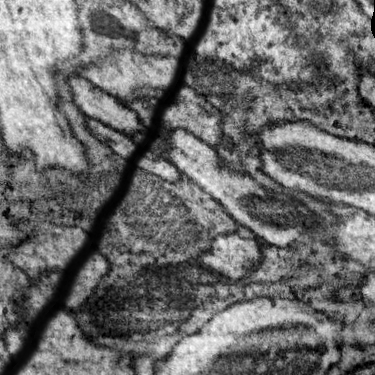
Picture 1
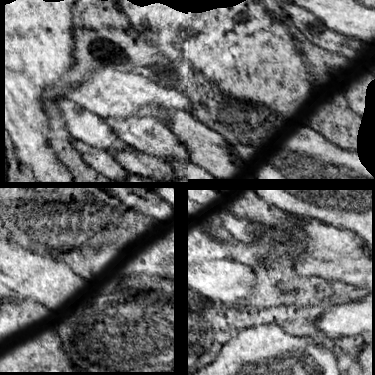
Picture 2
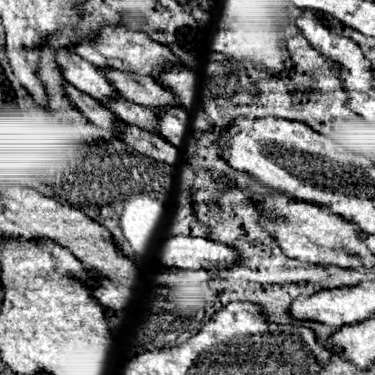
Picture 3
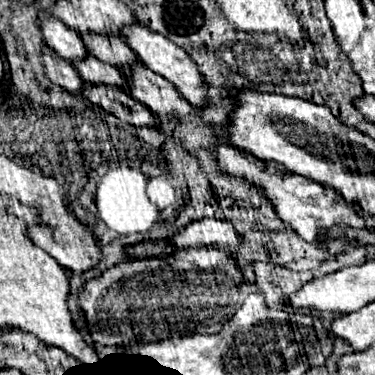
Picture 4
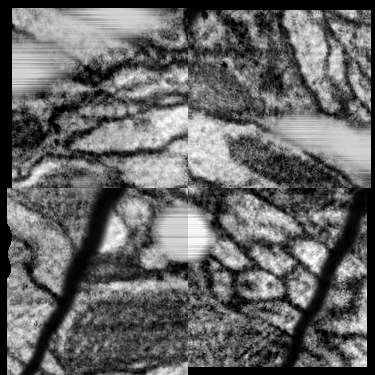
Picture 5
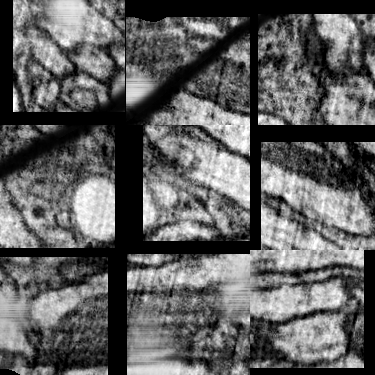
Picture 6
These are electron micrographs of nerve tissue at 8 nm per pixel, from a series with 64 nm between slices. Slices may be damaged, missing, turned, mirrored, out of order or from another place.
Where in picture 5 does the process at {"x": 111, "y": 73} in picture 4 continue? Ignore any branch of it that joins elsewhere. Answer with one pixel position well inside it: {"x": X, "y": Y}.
{"x": 257, "y": 285}

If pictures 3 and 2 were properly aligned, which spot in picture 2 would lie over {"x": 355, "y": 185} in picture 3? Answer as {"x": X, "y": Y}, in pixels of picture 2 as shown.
{"x": 342, "y": 197}

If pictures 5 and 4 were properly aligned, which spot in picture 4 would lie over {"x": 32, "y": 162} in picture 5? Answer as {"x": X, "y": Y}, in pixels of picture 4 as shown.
{"x": 229, "y": 319}

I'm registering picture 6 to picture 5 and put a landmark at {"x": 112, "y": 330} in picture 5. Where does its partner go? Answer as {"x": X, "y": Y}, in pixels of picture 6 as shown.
{"x": 98, "y": 323}

